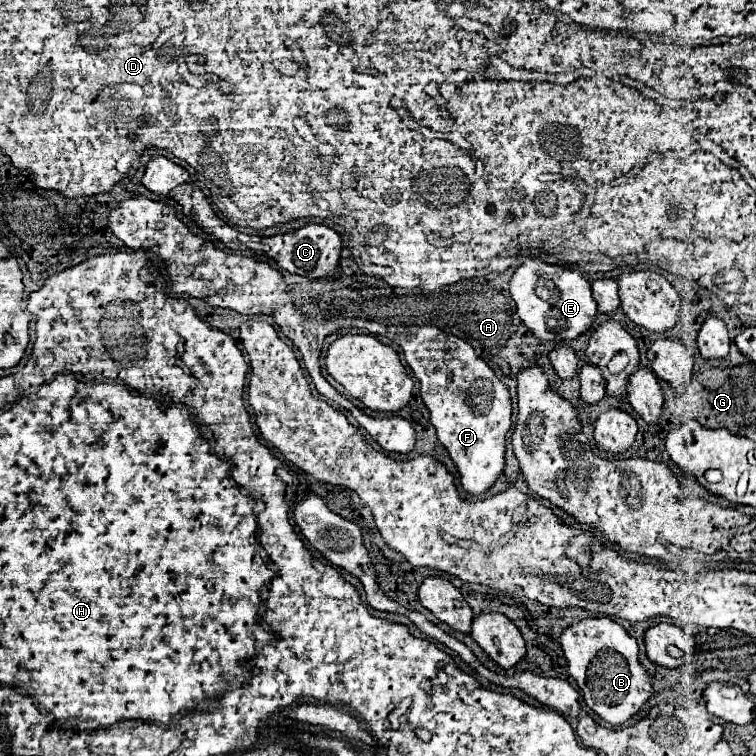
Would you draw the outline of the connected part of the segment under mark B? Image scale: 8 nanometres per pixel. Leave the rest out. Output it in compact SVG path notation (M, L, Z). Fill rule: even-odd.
M608 616L582 618L562 630L560 646L586 706L608 724L622 726L652 696L654 690L648 682L648 674L638 662L638 644L616 620Z

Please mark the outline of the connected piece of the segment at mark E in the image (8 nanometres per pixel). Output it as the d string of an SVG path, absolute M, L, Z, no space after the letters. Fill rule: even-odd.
M532 256L524 258L524 262L514 270L514 274L510 278L510 294L516 302L520 320L542 342L544 340L564 342L570 338L578 338L578 334L586 332L592 326L592 320L596 316L596 302L592 298L590 282L578 270L570 270L570 268L564 268L558 264L546 264ZM542 276L548 276L546 280L556 286L554 294L548 300L544 300L536 294L536 280Z

